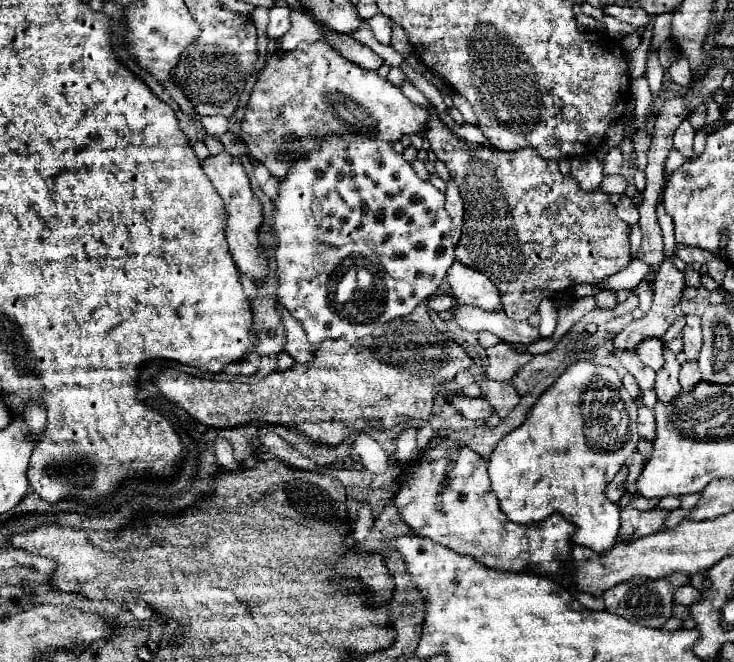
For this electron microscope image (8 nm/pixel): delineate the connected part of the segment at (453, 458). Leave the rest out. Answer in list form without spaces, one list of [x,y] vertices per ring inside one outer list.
[[[407,428],[395,440],[397,464],[401,466],[401,482],[397,484],[395,504],[401,518],[411,530],[423,538],[431,538],[457,554],[473,556],[487,568],[501,572],[521,572],[533,568],[535,572],[549,572],[559,580],[559,566],[569,560],[571,532],[575,526],[561,514],[553,514],[539,524],[515,524],[501,512],[497,496],[491,490],[487,466],[471,448],[461,446],[459,454],[447,454],[453,444],[439,440],[417,456],[417,430]]]

